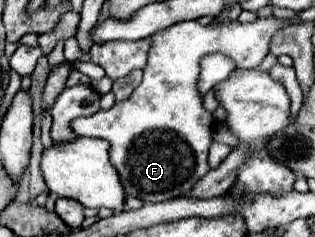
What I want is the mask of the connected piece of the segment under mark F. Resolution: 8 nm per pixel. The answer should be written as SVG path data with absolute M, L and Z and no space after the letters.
M258 17L250 23L224 23L224 25L200 25L198 21L182 21L176 25L170 25L168 29L162 29L150 37L152 47L148 51L148 63L144 67L144 79L142 83L134 89L132 97L128 101L116 103L108 111L98 111L90 117L76 119L72 123L74 133L82 137L98 137L110 141L110 161L118 169L122 185L128 195L140 197L142 201L158 203L158 201L168 201L174 197L184 195L186 191L192 189L194 181L198 177L206 175L210 171L208 167L208 147L212 143L212 127L214 119L212 115L204 109L202 97L196 91L196 79L198 79L198 61L206 53L226 53L236 61L238 69L254 69L262 63L262 59L270 51L272 37L276 31L284 29L290 25L290 19L278 19L278 17Z

